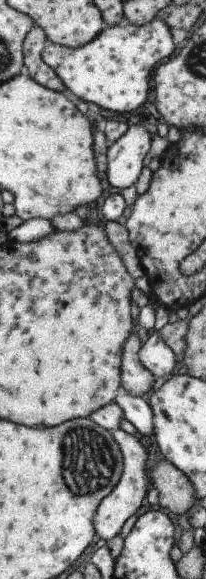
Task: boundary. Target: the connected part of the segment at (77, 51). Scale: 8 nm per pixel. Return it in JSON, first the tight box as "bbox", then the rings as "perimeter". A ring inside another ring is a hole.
{"bbox":[41,18,176,114],"perimeter":[[[160,18],[140,26],[124,19],[119,25],[105,26],[96,38],[79,47],[57,45],[47,39],[41,57],[56,71],[65,88],[74,96],[86,102],[94,102],[100,108],[124,114],[146,102],[154,68],[164,58],[174,54],[176,45],[172,41],[170,29]]]}

